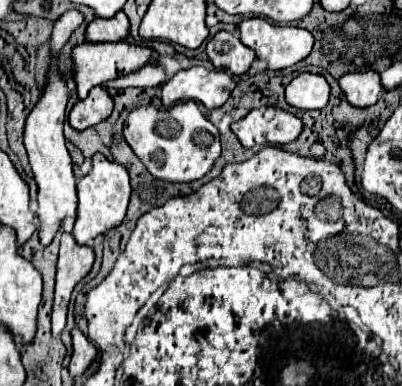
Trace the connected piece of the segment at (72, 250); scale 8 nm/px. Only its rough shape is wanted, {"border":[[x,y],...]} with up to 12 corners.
{"border":[[63,233],[53,335],[67,323],[69,297],[91,271],[95,251]]}

